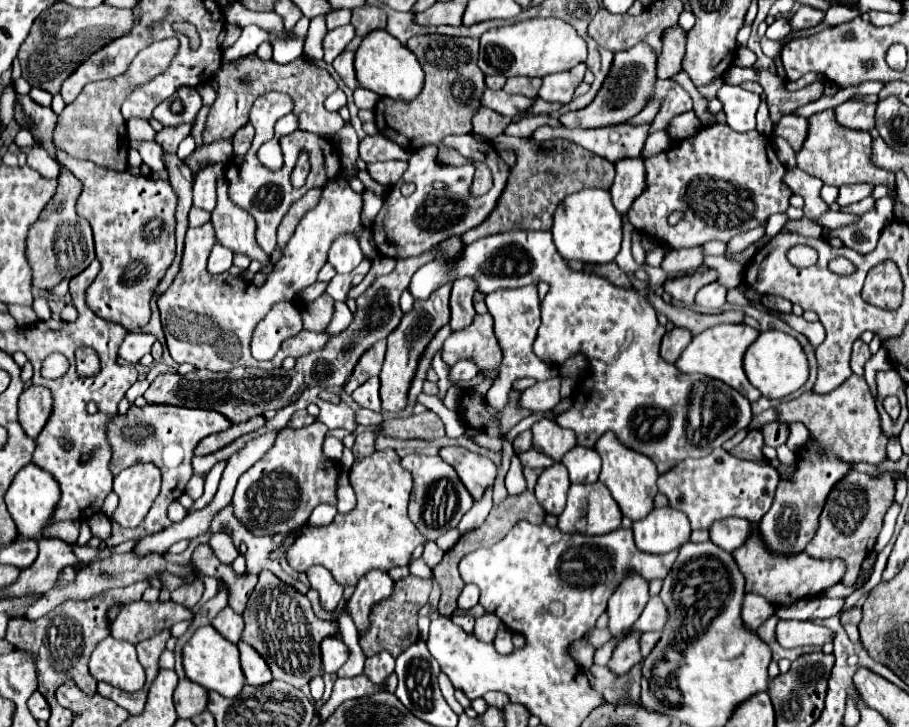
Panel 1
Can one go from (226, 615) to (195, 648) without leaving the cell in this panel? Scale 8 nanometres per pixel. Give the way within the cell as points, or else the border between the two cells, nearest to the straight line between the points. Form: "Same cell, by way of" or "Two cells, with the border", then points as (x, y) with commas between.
Two cells, with the border (212, 625), (222, 636), (224, 636), (224, 638), (226, 638), (226, 640), (229, 640), (230, 642), (233, 642), (234, 644), (238, 645)

